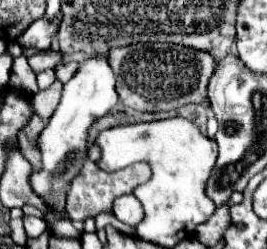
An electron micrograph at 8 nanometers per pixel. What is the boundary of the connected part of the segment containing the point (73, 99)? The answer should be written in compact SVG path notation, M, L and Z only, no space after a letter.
M93 53L91 57L81 61L75 75L63 85L61 103L39 137L43 169L41 169L41 173L31 173L31 185L33 185L35 193L39 193L53 209L65 207L67 185L71 183L71 177L75 177L75 173L79 173L79 169L83 167L83 161L87 159L87 153L85 153L87 151L87 145L85 145L87 129L91 127L91 123L95 119L109 113L109 109L113 109L113 105L117 105L117 101L119 101L117 91L115 91L115 81L117 79L109 67L107 57Z

